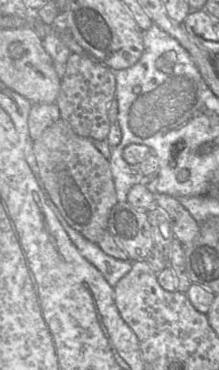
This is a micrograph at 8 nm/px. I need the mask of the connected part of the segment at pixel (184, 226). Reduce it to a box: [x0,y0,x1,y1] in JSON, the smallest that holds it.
[155,194,200,246]

